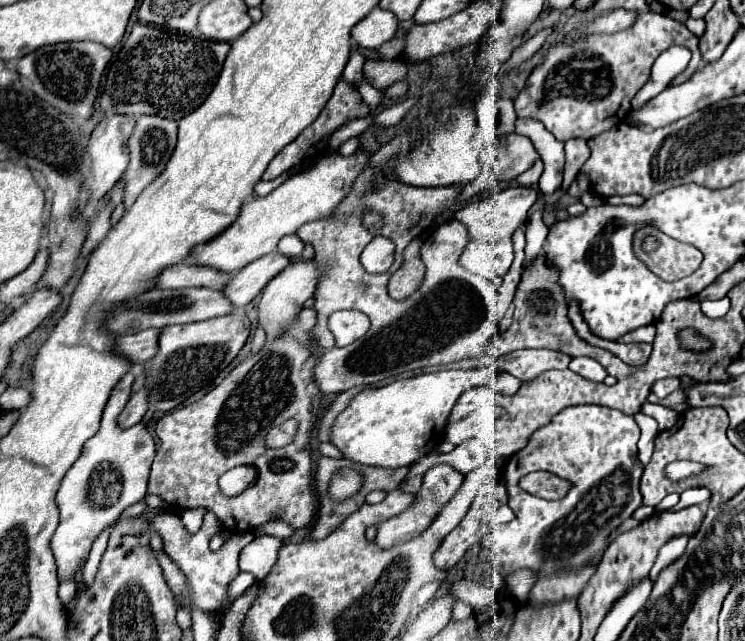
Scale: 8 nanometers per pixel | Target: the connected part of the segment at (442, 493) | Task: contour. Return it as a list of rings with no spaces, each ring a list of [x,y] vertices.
[[[436,465],[432,469],[426,471],[424,475],[424,483],[422,483],[422,489],[416,493],[412,505],[402,511],[400,515],[394,515],[392,519],[388,521],[382,521],[378,525],[378,535],[376,535],[376,543],[382,547],[382,549],[390,549],[398,543],[404,543],[416,535],[420,535],[424,529],[428,529],[428,525],[434,521],[434,517],[444,509],[444,505],[456,495],[456,491],[460,489],[464,481],[464,475],[458,473],[456,469],[452,469],[450,465]]]

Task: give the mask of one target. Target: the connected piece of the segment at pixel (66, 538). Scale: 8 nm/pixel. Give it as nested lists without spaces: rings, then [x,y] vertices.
[[[126,373],[116,391],[112,391],[112,397],[108,399],[98,433],[84,443],[82,455],[62,479],[56,497],[60,507],[60,525],[50,539],[50,549],[56,557],[60,581],[72,579],[80,565],[86,563],[92,543],[98,539],[98,535],[108,525],[118,521],[126,507],[138,503],[148,493],[148,475],[154,461],[156,443],[142,423],[132,425],[130,429],[122,429],[116,421],[130,399],[132,383],[134,373]]]

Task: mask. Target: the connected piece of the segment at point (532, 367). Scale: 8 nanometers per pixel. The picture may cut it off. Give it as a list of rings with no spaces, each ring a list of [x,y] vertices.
[[[520,349],[498,357],[498,367],[518,377],[520,381],[530,381],[550,369],[566,369],[568,363],[568,355],[552,349]]]

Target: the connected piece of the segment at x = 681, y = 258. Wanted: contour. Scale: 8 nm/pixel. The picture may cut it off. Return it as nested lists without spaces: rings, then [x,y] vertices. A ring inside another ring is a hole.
[[[644,227],[635,233],[633,250],[635,255],[664,281],[676,281],[691,275],[703,260],[702,253],[694,246],[680,243],[656,231],[654,227]],[[647,236],[657,237],[660,241],[658,249],[651,254],[642,249],[642,240]]]

